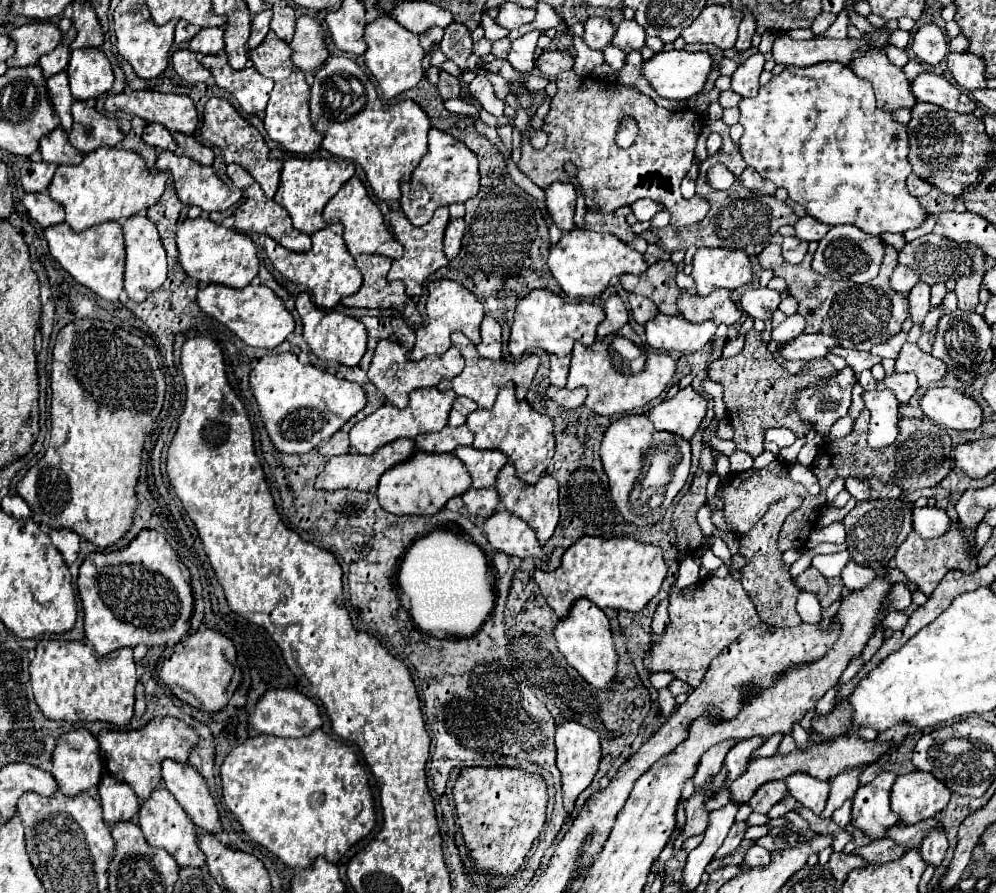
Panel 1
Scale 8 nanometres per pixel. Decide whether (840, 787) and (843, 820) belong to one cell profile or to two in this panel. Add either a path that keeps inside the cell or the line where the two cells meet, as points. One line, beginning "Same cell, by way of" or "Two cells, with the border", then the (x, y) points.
Two cells, with the border (832, 819), (835, 810), (839, 809), (846, 801), (851, 800)

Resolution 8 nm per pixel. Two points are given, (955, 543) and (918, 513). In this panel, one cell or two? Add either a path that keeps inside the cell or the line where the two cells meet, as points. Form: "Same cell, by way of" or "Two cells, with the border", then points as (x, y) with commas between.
Two cells, with the border (914, 530), (924, 539), (940, 538), (948, 532), (948, 529), (951, 529), (952, 521)

